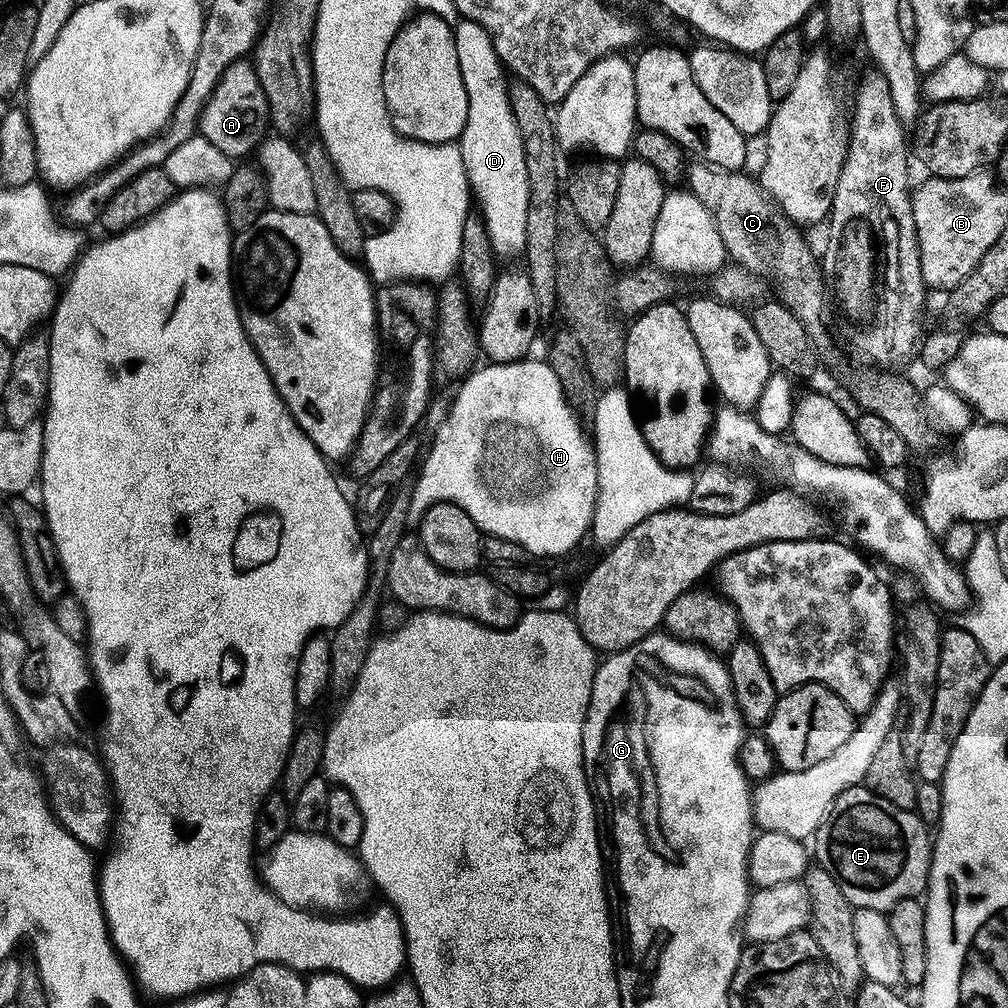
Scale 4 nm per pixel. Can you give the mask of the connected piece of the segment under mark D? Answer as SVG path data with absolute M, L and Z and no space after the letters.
M461 19L454 31L462 86L466 86L468 95L466 126L458 141L468 175L468 186L475 203L480 203L478 212L484 217L493 252L500 258L519 257L526 246L528 179L526 158L522 154L522 134L518 134L518 122L512 113L509 85L504 84L506 69L494 50L490 34L486 34L478 22Z

